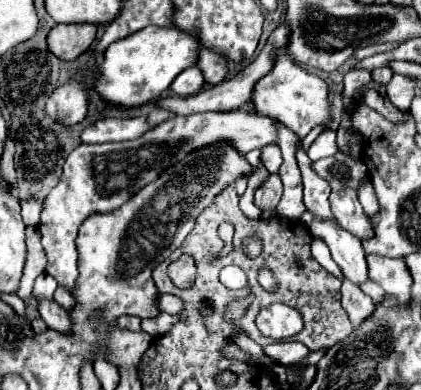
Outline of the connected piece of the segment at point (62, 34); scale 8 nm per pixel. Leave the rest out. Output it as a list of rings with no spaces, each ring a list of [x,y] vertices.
[[[55,24],[47,34],[49,50],[61,60],[75,60],[95,42],[93,24]]]

